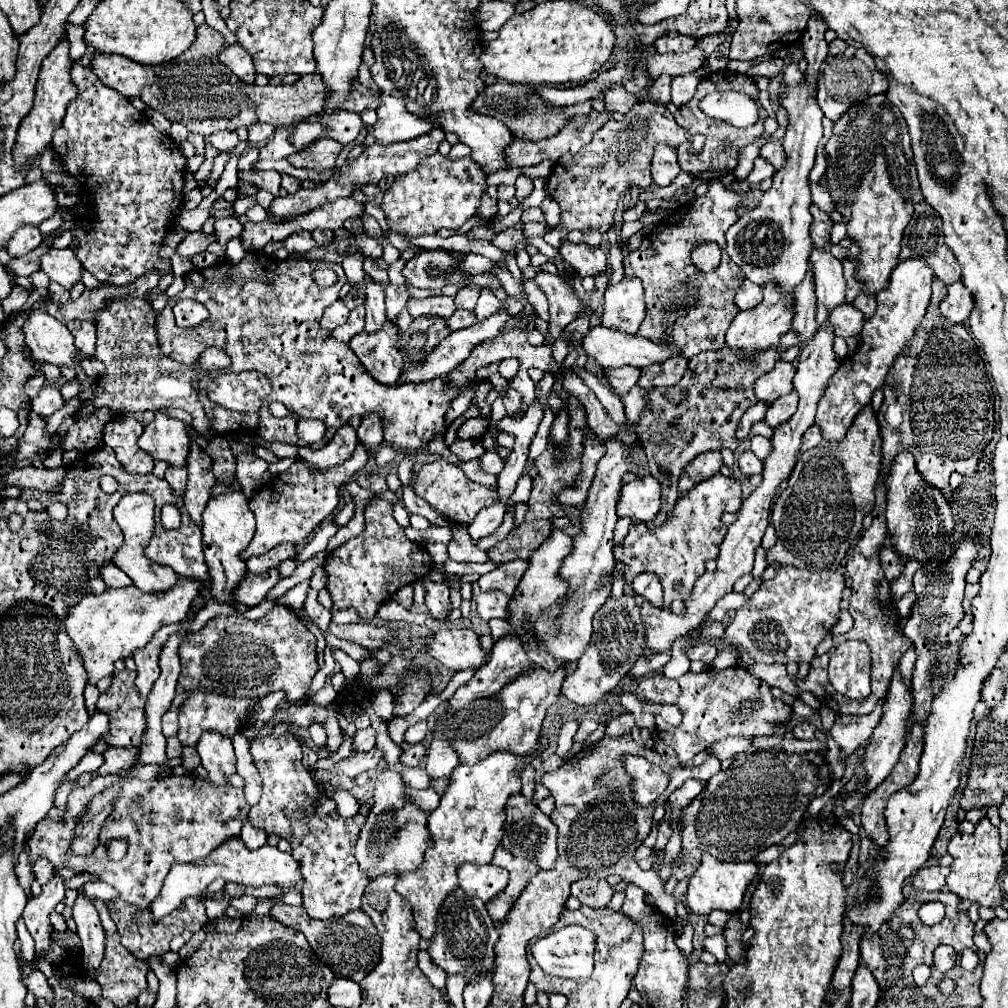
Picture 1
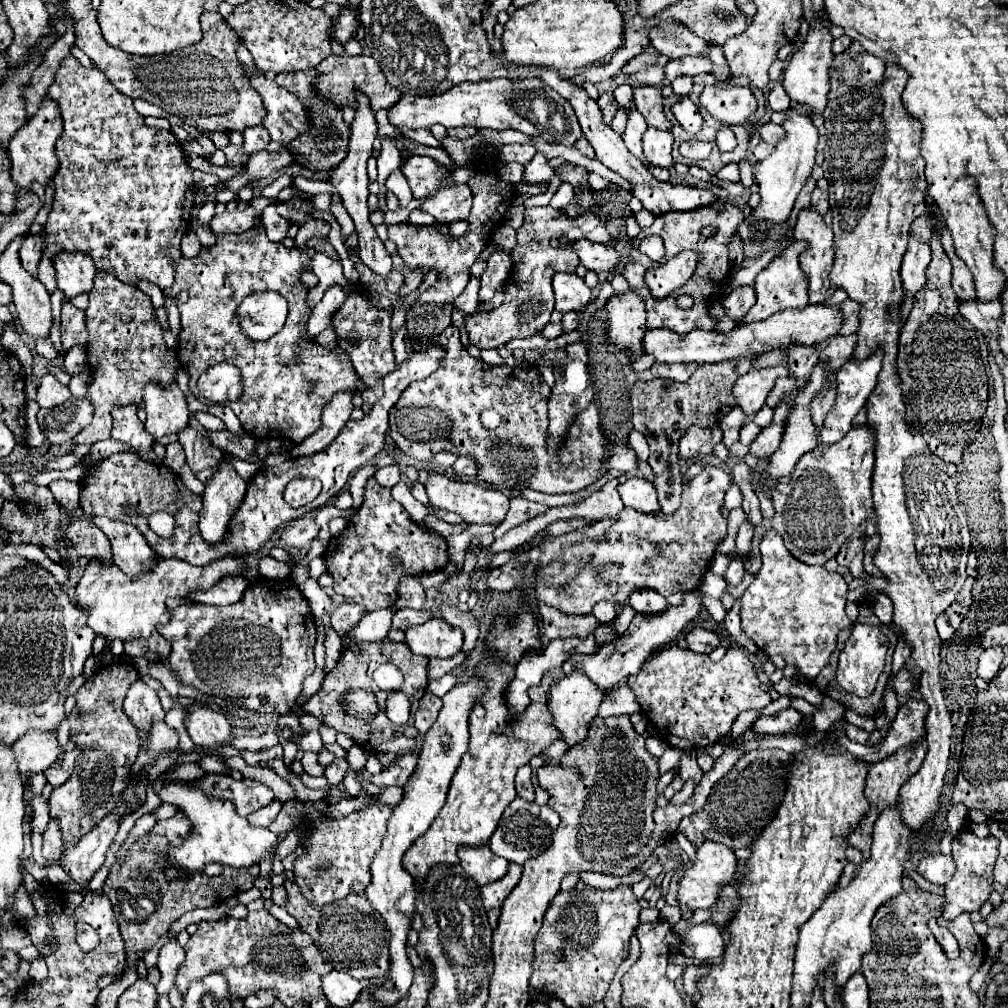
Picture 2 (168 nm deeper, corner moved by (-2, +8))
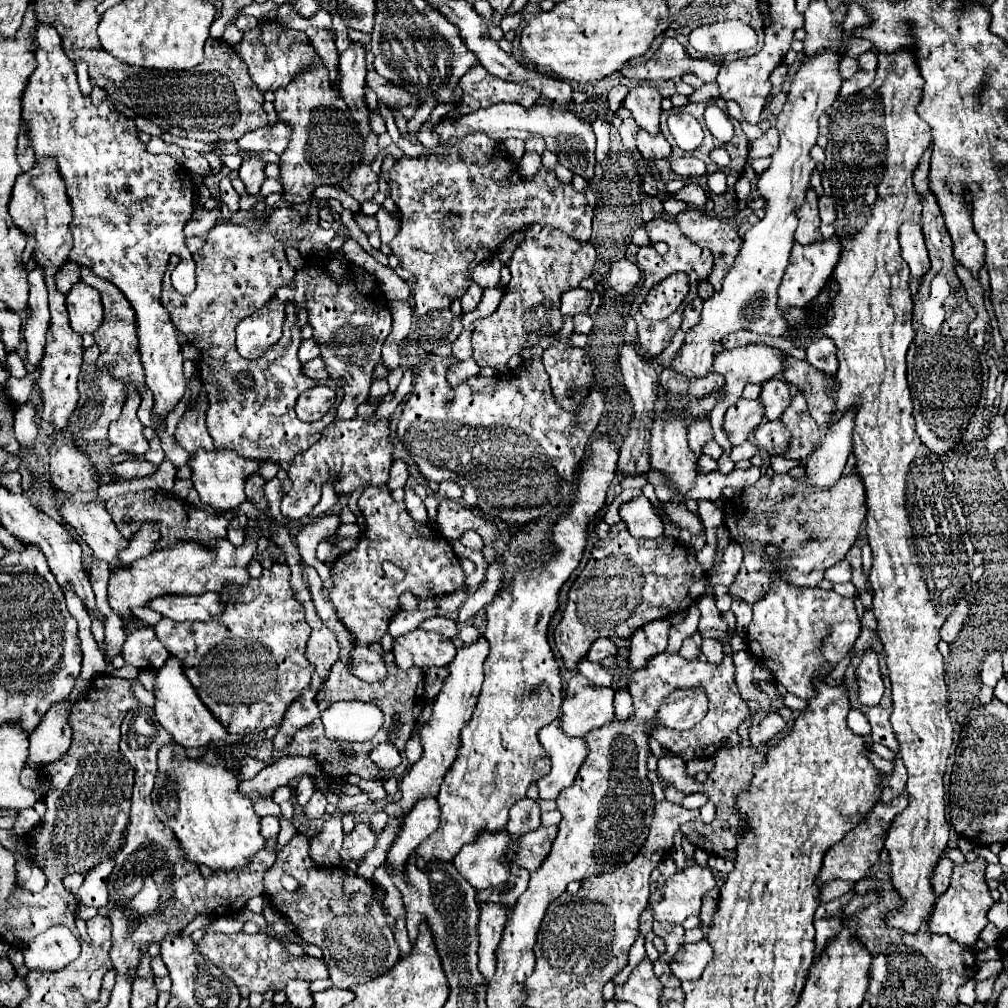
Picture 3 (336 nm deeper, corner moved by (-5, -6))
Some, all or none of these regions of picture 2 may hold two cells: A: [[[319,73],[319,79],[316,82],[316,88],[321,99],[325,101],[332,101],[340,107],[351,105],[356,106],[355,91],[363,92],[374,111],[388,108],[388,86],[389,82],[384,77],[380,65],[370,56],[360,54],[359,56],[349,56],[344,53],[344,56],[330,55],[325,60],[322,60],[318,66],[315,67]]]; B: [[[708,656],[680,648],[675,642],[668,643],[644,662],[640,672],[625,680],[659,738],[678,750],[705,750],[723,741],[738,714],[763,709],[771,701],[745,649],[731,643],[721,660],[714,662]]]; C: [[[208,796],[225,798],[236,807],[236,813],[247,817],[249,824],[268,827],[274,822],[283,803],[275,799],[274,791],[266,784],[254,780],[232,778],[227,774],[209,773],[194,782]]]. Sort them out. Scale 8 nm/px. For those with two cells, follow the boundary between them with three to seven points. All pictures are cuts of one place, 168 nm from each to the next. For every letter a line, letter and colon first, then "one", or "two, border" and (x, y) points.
A: one
B: one
C: two, border (274, 799), (271, 799), (262, 807), (256, 808), (247, 817)

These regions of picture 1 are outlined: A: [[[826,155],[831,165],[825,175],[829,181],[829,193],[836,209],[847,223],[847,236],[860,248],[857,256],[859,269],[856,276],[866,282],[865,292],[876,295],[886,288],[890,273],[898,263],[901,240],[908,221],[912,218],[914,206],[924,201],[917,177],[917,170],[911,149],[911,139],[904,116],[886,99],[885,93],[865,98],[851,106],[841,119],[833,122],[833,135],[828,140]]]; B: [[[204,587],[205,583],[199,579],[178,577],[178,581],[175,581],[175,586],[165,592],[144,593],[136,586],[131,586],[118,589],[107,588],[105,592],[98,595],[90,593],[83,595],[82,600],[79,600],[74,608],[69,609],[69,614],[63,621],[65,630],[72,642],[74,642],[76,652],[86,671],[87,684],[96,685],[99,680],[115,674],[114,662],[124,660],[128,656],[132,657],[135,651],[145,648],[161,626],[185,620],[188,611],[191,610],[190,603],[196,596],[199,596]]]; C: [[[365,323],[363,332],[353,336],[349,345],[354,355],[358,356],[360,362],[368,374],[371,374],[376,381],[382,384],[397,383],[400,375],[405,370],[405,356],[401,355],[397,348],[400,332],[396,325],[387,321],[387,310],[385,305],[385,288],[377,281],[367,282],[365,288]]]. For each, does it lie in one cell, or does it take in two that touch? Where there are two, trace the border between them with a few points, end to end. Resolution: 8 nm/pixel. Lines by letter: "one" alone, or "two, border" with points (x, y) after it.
A: one
B: one
C: two, border (387, 321), (374, 333), (363, 331)

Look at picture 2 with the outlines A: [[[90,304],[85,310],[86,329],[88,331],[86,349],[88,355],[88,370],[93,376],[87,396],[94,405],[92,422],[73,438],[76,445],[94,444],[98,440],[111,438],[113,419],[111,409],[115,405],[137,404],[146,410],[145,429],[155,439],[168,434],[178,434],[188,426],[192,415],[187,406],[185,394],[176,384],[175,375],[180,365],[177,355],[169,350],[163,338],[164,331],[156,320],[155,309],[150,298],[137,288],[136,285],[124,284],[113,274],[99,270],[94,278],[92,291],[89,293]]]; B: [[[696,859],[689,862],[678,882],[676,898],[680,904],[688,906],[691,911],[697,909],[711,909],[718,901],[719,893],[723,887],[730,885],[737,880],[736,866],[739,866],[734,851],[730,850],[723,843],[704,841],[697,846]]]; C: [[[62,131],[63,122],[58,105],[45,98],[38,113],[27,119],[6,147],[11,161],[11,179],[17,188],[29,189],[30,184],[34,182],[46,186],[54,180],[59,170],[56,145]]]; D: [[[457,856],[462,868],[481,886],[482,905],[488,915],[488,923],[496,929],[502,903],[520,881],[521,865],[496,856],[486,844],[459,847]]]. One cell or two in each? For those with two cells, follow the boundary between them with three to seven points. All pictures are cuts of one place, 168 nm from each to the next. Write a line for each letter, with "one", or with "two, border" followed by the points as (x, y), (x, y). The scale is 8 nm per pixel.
A: two, border (174, 376), (172, 382), (166, 386), (151, 380), (143, 388), (143, 404)
B: one
C: one
D: two, border (509, 863), (508, 869), (502, 877), (485, 883), (481, 887)

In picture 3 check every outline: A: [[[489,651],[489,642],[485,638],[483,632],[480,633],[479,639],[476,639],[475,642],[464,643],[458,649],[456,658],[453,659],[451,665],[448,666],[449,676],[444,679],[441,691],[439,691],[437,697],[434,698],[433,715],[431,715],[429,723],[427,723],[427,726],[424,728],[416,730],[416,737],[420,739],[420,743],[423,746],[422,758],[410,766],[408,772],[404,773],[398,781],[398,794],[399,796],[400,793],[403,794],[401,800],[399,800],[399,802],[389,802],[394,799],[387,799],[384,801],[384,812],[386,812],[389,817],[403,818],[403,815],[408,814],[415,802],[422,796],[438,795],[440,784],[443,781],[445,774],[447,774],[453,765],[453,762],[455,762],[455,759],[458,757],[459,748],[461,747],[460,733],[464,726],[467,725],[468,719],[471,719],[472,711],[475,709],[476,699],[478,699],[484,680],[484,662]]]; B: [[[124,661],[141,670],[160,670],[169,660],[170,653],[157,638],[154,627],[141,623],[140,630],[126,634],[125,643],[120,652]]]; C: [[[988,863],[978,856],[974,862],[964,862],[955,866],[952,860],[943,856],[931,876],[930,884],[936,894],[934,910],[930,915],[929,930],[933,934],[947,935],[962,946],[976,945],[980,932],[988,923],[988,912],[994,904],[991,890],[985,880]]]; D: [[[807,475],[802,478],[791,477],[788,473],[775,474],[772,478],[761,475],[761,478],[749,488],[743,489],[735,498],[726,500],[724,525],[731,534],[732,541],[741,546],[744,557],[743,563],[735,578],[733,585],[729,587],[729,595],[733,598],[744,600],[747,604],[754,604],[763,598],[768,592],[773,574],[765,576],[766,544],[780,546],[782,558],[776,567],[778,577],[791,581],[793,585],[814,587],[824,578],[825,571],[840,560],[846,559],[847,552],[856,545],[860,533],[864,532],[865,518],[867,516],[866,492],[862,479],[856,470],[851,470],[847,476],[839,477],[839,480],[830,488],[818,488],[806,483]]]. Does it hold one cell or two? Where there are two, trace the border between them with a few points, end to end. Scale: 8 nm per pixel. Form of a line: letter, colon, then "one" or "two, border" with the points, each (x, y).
A: one
B: one
C: two, border (954, 865), (945, 891), (936, 897)
D: one

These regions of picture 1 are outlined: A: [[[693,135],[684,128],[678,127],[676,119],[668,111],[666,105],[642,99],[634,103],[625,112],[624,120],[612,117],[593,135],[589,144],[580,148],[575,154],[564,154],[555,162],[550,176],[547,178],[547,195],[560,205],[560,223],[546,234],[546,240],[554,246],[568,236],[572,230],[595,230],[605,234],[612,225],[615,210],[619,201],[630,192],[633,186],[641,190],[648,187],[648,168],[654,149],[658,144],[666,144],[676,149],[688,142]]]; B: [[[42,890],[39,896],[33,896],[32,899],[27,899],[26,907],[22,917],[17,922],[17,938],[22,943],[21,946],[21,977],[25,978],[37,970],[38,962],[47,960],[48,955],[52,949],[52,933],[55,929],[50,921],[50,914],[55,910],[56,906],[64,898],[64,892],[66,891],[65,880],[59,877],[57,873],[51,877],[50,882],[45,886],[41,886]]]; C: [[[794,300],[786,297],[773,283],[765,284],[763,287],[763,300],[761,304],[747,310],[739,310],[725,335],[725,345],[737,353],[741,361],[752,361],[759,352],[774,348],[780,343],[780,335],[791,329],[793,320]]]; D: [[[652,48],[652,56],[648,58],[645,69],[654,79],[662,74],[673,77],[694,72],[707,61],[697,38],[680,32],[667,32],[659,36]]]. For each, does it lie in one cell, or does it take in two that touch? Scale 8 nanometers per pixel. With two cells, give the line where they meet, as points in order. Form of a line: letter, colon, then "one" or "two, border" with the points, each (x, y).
A: one
B: two, border (22, 917), (34, 941), (32, 957), (22, 963)
C: one
D: two, border (698, 44), (680, 53), (653, 52)

